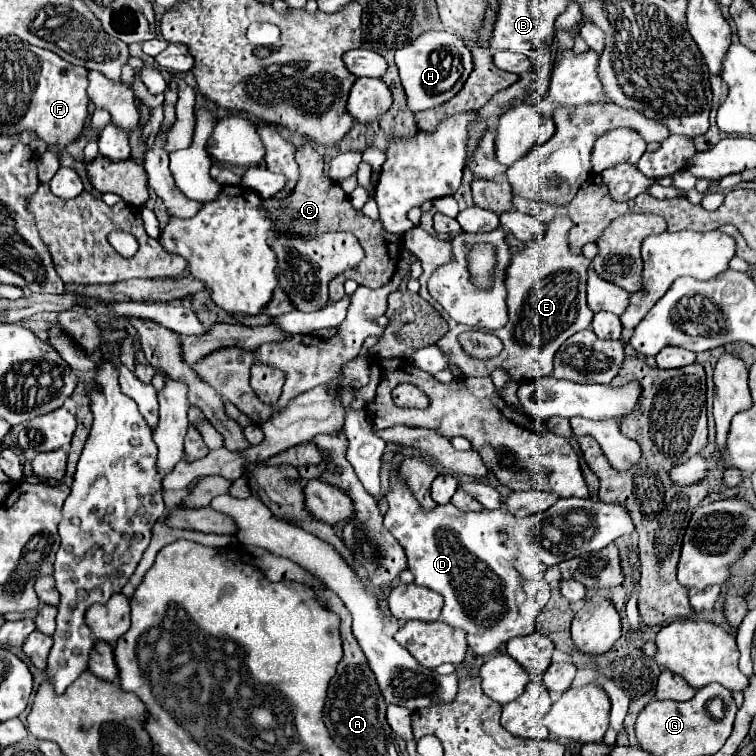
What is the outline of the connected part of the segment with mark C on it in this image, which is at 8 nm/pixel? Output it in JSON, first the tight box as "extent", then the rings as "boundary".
{"extent":[264,145,402,301],"boundary":[[[302,145],[296,149],[296,163],[302,171],[296,189],[292,195],[284,201],[268,199],[264,201],[264,207],[274,215],[276,227],[282,227],[282,231],[294,231],[294,233],[324,233],[324,231],[350,231],[356,235],[364,249],[364,259],[358,267],[344,271],[330,283],[330,301],[340,301],[344,297],[344,281],[354,279],[358,285],[364,285],[368,289],[378,289],[386,285],[392,279],[392,273],[396,271],[396,261],[400,255],[402,239],[400,235],[390,235],[384,231],[380,221],[372,221],[364,217],[362,213],[354,211],[348,203],[348,195],[342,191],[342,187],[326,177],[324,159],[308,145]]]}

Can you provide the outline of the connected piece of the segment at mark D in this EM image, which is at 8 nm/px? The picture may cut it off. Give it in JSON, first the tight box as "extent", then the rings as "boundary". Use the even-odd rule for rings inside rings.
{"extent":[384,471,551,655],"boundary":[[[396,471],[392,473],[386,501],[388,511],[384,515],[384,525],[404,547],[414,583],[444,597],[442,621],[464,629],[468,647],[476,655],[488,655],[508,639],[536,631],[536,615],[548,603],[551,592],[544,579],[548,567],[540,559],[541,547],[532,541],[534,532],[528,517],[512,517],[508,511],[462,513],[452,507],[452,503],[424,511],[408,487],[398,481]],[[496,551],[500,551],[500,557]],[[502,559],[508,559],[508,563],[512,563],[520,573],[514,573],[514,569],[502,571]],[[476,563],[484,563],[486,569],[482,571],[478,565],[476,573]],[[518,591],[524,591],[520,607],[516,597]]]}

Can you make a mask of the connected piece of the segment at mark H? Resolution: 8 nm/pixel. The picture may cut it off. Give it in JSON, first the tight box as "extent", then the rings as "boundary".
{"extent":[396,31,474,111],"boundary":[[[424,31],[410,45],[396,51],[396,65],[412,111],[432,109],[452,99],[464,87],[474,69],[472,53],[462,37],[448,31]]]}

